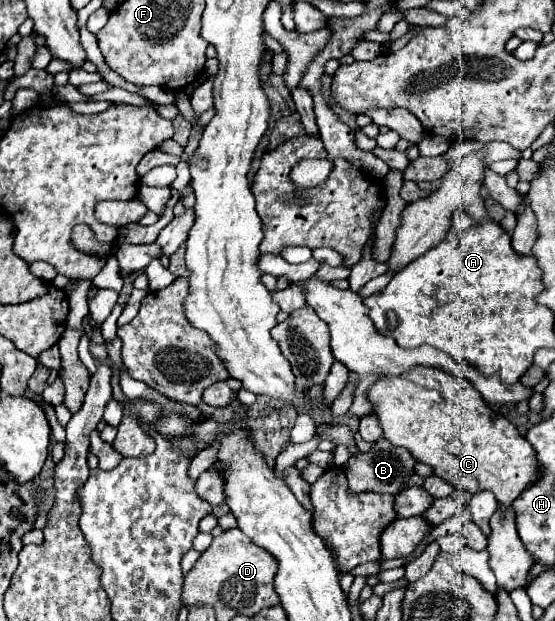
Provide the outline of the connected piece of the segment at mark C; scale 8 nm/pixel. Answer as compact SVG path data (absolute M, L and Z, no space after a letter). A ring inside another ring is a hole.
M414 366L398 376L380 376L368 388L366 396L374 406L374 414L384 430L386 440L390 440L396 446L408 448L410 454L416 460L428 464L436 476L470 494L480 490L490 490L496 496L498 506L506 508L512 504L514 498L520 496L520 492L526 486L532 484L532 480L536 480L538 468L536 468L534 448L516 430L512 422L508 422L504 416L494 412L480 398L480 392L462 378L456 378L434 366Z

